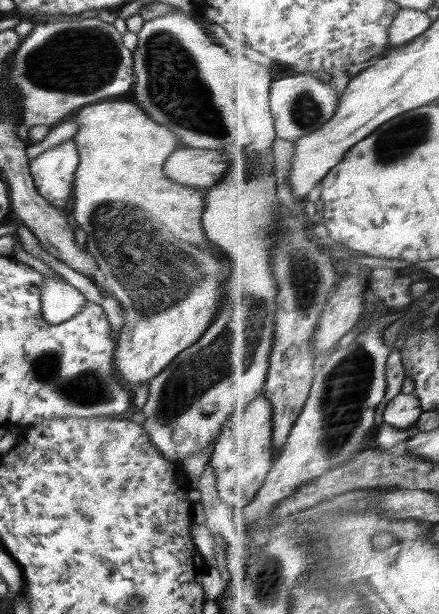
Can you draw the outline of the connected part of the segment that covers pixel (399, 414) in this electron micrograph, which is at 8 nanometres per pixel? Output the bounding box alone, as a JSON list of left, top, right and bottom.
[384,393,423,429]

